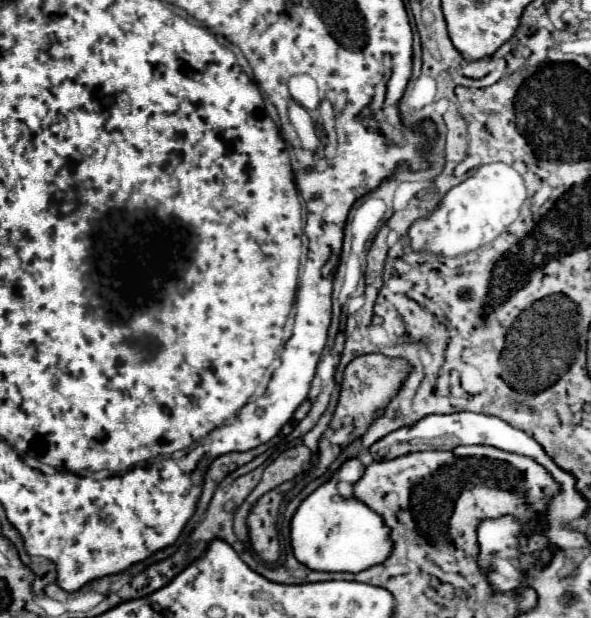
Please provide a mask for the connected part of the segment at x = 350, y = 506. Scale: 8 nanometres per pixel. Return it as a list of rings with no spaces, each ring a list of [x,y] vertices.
[[[349,459],[335,473],[335,477],[313,491],[297,509],[291,519],[291,545],[295,557],[315,571],[347,571],[359,573],[373,565],[383,563],[391,555],[391,529],[383,517],[359,501],[341,497],[337,483],[345,480],[356,483],[365,473],[365,459]]]

